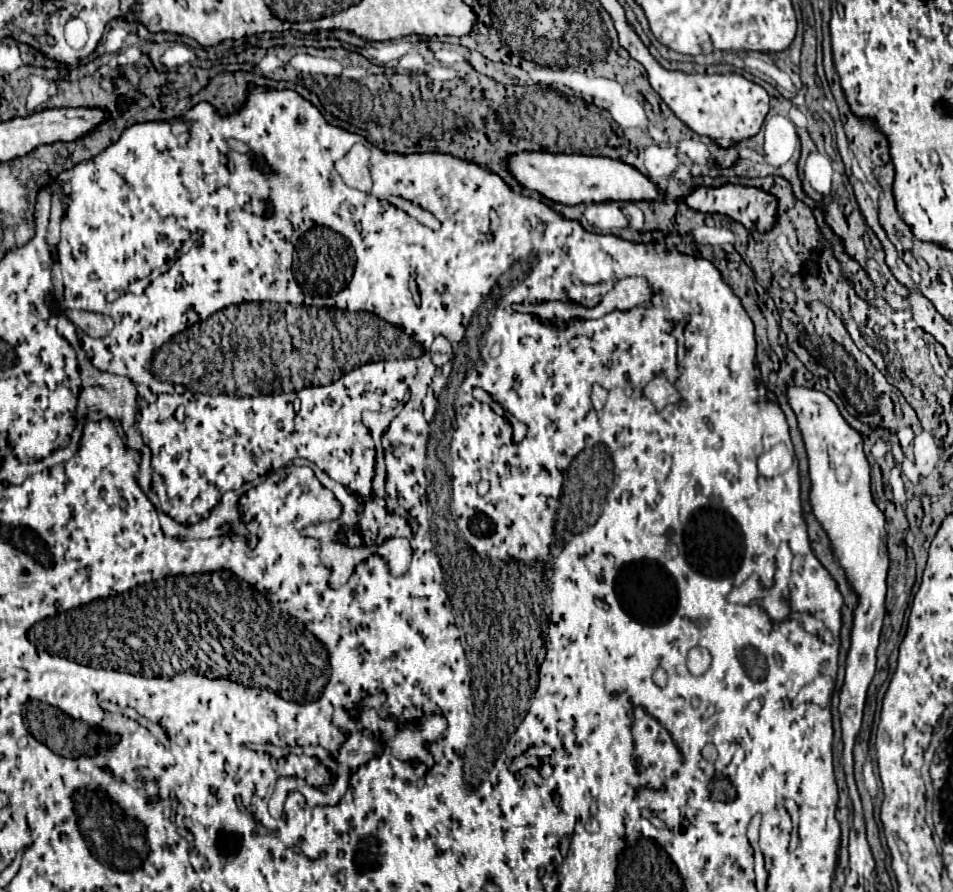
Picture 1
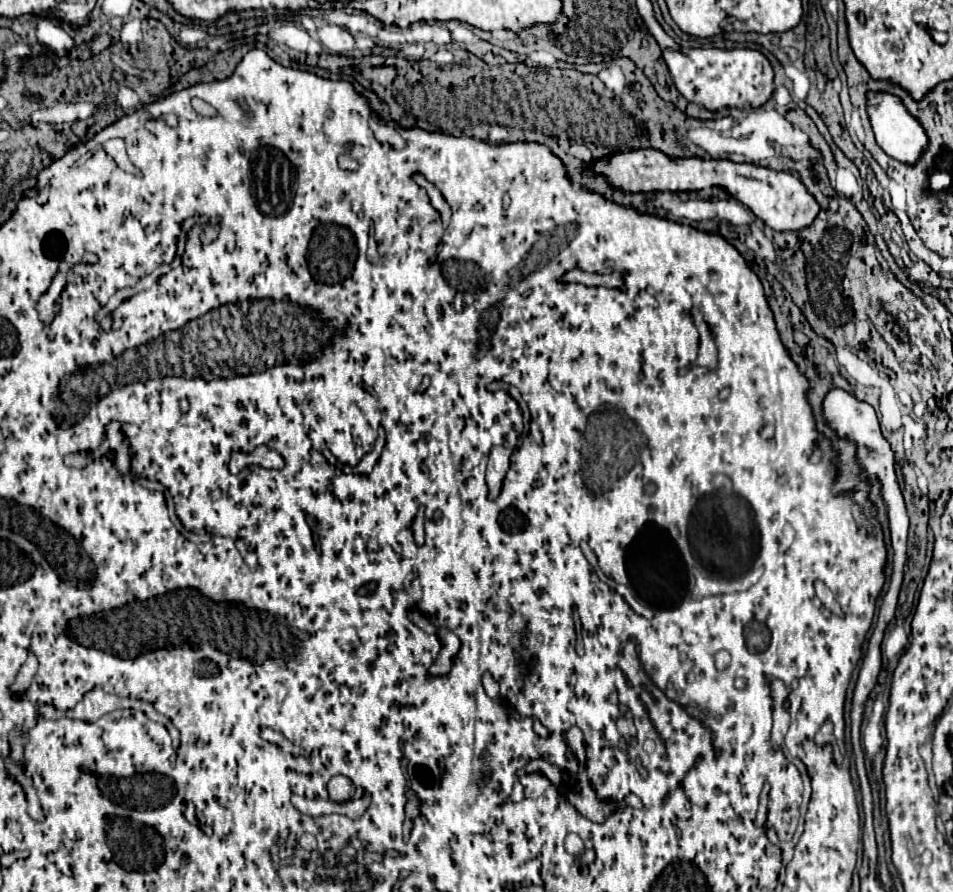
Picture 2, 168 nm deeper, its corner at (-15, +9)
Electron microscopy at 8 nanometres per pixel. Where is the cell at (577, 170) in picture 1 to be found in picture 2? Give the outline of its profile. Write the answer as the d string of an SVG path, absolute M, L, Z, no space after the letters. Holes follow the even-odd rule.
M637 149L637 151L619 151L613 155L605 155L587 165L595 175L603 175L613 189L621 189L625 193L653 193L653 191L703 191L721 187L731 197L747 205L763 223L775 231L799 231L811 225L815 215L819 213L819 205L815 197L811 197L805 185L785 171L773 171L759 165L733 163L723 159L669 159L665 153L657 149Z

